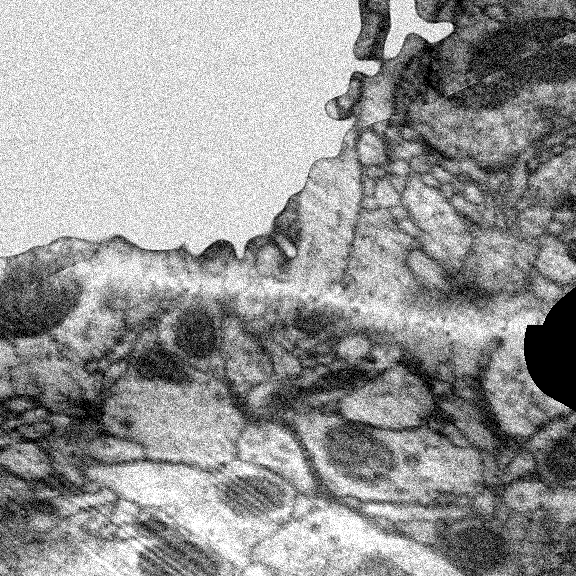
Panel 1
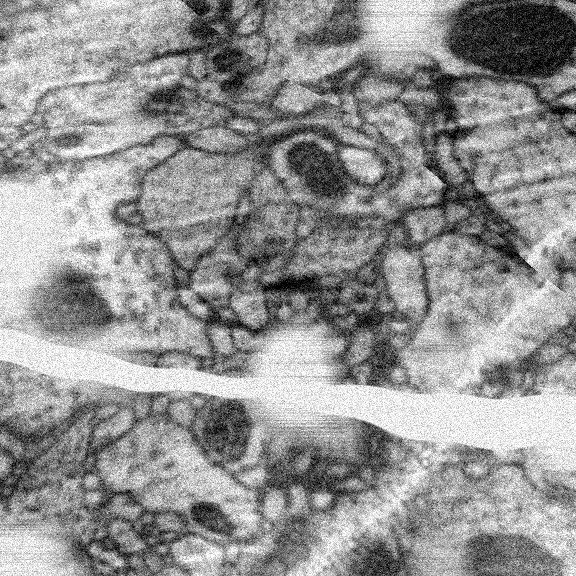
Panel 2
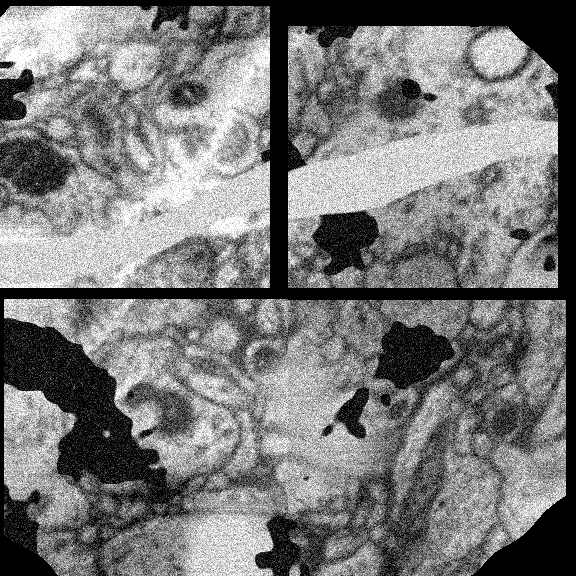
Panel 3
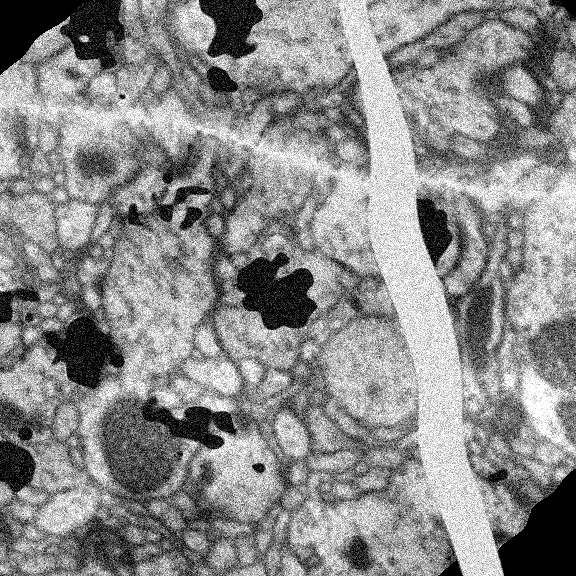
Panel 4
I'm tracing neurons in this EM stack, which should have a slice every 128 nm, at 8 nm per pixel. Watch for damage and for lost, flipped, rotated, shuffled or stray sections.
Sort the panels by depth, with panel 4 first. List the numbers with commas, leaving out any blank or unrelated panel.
4, 3, 2, 1

